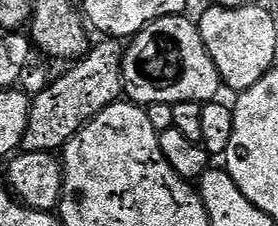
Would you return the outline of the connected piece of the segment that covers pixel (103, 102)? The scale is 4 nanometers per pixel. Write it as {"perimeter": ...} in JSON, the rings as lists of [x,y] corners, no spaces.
{"perimeter":[[[102,39],[102,44],[94,43],[84,58],[78,59],[70,72],[62,74],[58,80],[53,80],[41,93],[32,97],[29,105],[29,121],[25,137],[21,139],[21,148],[27,152],[51,152],[56,153],[64,149],[65,143],[78,132],[84,124],[89,123],[94,116],[99,115],[107,106],[118,103],[123,96],[121,82],[121,57],[123,48],[116,39]]]}

